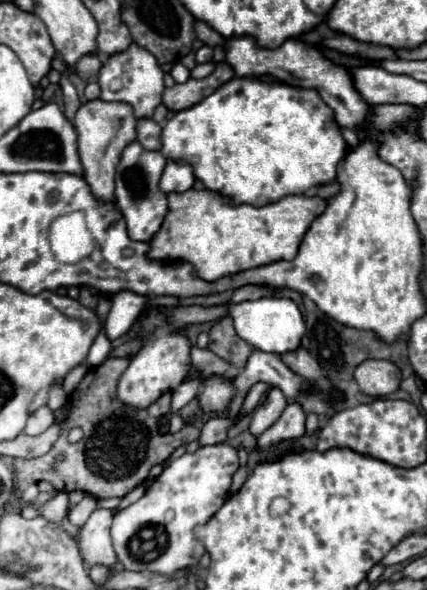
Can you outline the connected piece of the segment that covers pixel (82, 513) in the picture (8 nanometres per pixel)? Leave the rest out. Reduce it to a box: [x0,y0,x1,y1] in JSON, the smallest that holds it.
[69,495,95,527]

